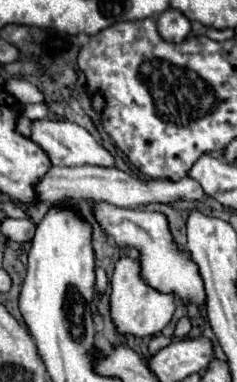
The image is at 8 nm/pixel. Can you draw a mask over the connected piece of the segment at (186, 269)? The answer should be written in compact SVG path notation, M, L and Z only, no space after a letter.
M94 202L94 216L102 228L104 234L112 236L118 246L122 248L134 248L138 250L138 262L140 262L140 276L148 286L162 294L172 294L172 296L182 296L186 304L194 306L206 306L206 292L204 292L204 282L200 278L198 266L192 262L190 254L182 250L172 234L170 226L164 214L152 212L152 210L142 210L142 208L118 208L108 202Z

